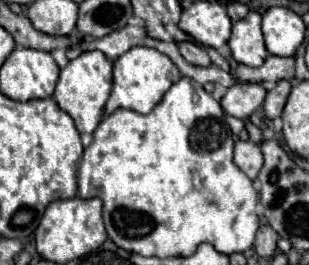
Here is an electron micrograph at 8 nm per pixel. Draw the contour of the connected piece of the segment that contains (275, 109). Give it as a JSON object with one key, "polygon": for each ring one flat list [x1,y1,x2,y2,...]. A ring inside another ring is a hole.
{"polygon":[[280,80,280,82,276,84,276,88,272,88,272,90,268,92,268,96,266,96,266,100,264,100,264,106,262,106,264,116,266,116,268,120,274,120,274,118,278,118,278,116,282,114,284,104,286,104,286,98,288,98,288,94,290,94,290,88,292,88,292,84,290,84,288,80]]}

